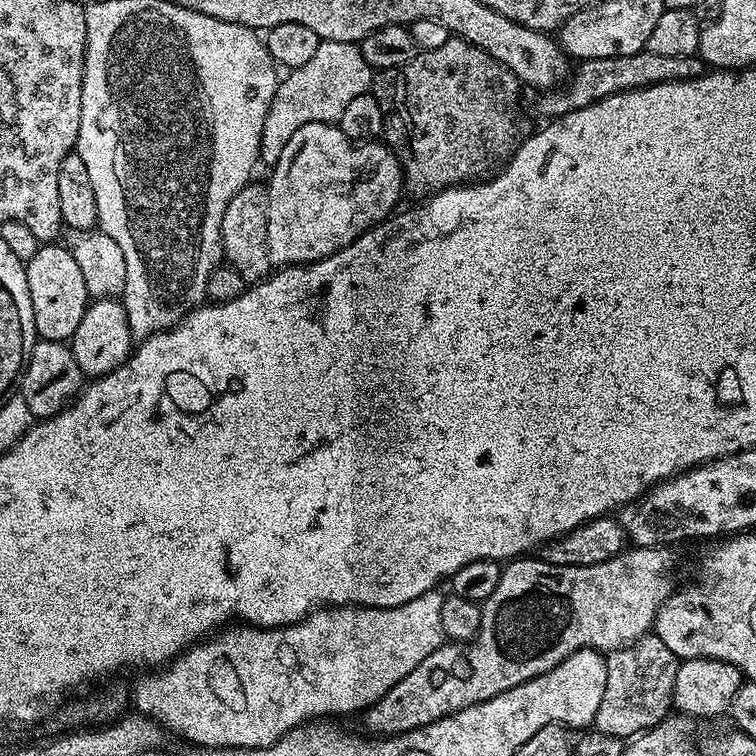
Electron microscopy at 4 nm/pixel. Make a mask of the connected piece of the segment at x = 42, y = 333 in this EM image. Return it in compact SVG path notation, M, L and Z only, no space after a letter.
M45 243L38 254L34 254L34 258L26 261L26 282L30 286L37 337L42 340L71 341L90 303L82 270L78 270L78 262L74 262L71 252L63 243Z

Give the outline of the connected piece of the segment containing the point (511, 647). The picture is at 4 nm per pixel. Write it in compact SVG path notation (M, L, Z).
M668 546L658 548L637 548L629 547L627 550L617 554L614 558L610 558L606 562L598 562L590 566L558 566L546 562L543 558L536 560L528 560L532 558L516 558L511 562L503 565L500 581L494 590L494 594L490 594L490 598L483 601L482 611L480 614L480 629L476 632L476 636L467 642L444 642L440 647L435 648L429 656L422 658L422 662L418 662L418 666L414 666L414 670L410 670L410 674L406 674L406 678L402 678L388 693L383 696L379 702L372 704L364 713L364 724L369 728L367 731L376 738L387 738L389 736L401 736L404 732L413 732L427 724L438 722L447 716L453 716L458 710L474 706L478 702L486 702L490 698L494 698L498 694L502 694L506 690L510 690L514 686L518 686L527 680L538 678L542 674L546 674L546 670L550 670L554 666L558 666L558 662L562 662L570 654L574 654L583 648L594 648L597 652L605 654L615 652L618 648L625 648L628 644L633 644L635 640L639 640L642 636L649 635L652 623L657 623L660 605L668 601L669 596L674 591L672 585L672 575L676 572L676 560L672 557L673 549Z

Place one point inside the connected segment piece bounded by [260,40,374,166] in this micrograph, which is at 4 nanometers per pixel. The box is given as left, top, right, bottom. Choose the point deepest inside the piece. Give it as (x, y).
(320, 91)

